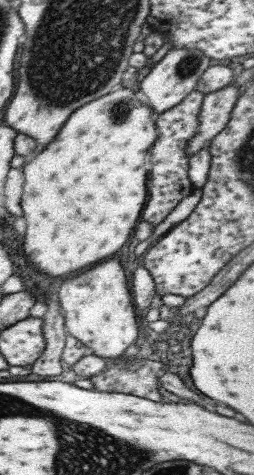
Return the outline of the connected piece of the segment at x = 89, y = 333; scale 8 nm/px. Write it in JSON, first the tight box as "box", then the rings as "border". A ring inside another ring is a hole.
{"box":[59,259,139,364],"border":[[[117,259],[97,263],[95,267],[65,279],[59,287],[59,303],[64,313],[66,333],[93,349],[93,354],[109,364],[134,349],[139,337],[132,295],[127,285],[125,270]]]}

